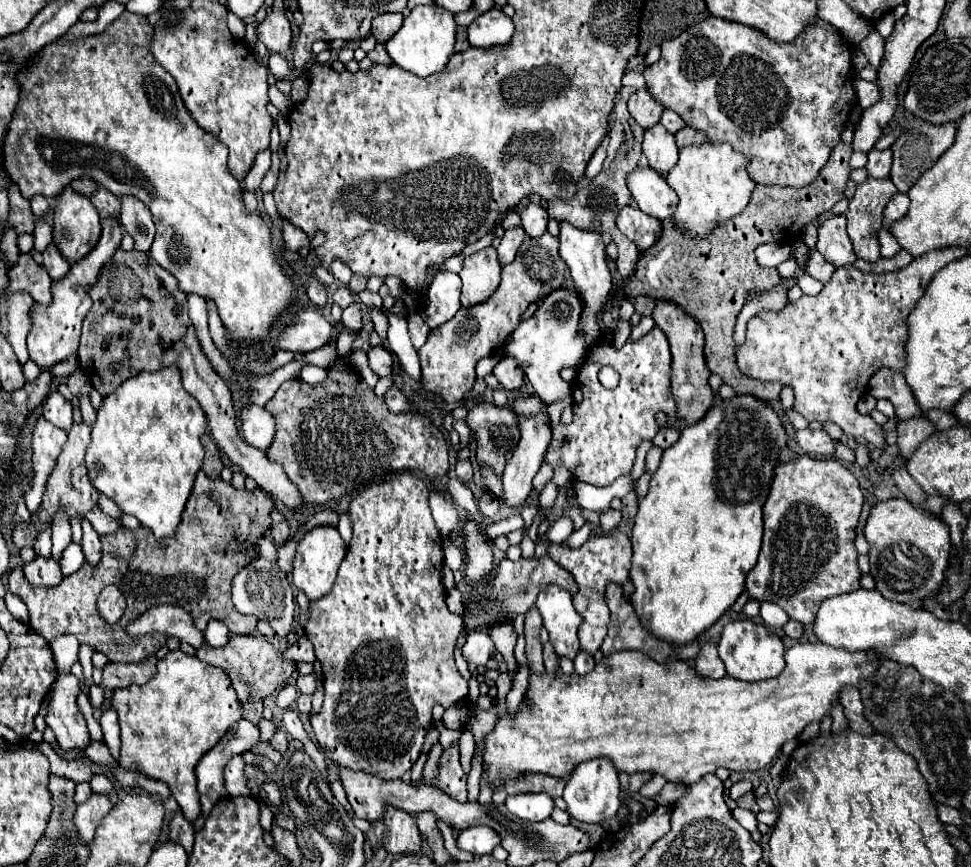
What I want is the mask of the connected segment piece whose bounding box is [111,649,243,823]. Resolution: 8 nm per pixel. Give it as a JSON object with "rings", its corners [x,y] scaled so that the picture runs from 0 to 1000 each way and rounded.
{"rings":[[[182,749],[174,751],[162,765],[162,776],[151,790],[120,795],[114,802],[114,811],[123,822],[125,836],[123,882],[145,889],[149,896],[170,901],[186,928],[188,942],[199,949],[207,938],[201,882],[228,855],[238,836],[250,829],[250,815],[236,779],[230,772],[211,767],[203,758]]]}

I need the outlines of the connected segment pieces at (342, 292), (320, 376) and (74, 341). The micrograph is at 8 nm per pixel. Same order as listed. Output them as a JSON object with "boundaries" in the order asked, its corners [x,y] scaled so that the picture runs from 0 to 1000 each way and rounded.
{"boundaries":[[[[349,331],[345,338],[343,338],[343,347],[349,352],[349,354],[359,354],[366,345],[364,345],[364,340],[361,340],[361,336],[357,333],[357,331]]],[[[312,421],[308,435],[314,437],[316,442],[324,444],[324,442],[331,442],[337,435],[337,426],[331,426],[331,423],[324,423],[324,421]]],[[[104,255],[104,273],[100,278],[100,283],[94,287],[94,292],[90,292],[90,296],[85,296],[85,301],[79,301],[73,306],[69,319],[55,324],[55,347],[53,352],[40,352],[36,349],[32,356],[32,384],[28,386],[28,403],[30,403],[30,412],[42,423],[48,426],[57,419],[67,416],[69,412],[77,409],[81,403],[81,389],[83,389],[83,373],[90,363],[90,359],[94,356],[94,343],[92,343],[92,333],[96,331],[96,326],[102,319],[104,308],[116,296],[116,292],[123,287],[125,283],[125,273],[127,273],[127,264],[120,255]]]]}

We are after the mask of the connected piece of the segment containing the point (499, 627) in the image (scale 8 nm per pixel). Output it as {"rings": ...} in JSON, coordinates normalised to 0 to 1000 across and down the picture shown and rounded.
{"rings":[[[514,716],[510,719],[508,723],[504,723],[504,732],[510,742],[510,749],[518,755],[520,765],[522,765],[522,772],[524,774],[532,774],[532,762],[528,758],[528,746],[530,746],[530,739],[532,739],[532,730],[530,730],[530,723],[528,723],[528,716]]]}

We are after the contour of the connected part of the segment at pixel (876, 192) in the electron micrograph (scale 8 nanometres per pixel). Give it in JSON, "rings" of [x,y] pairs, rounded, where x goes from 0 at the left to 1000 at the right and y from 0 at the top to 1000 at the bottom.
{"rings":[[[891,206],[891,211],[883,213],[878,230],[874,232],[872,250],[872,269],[878,278],[881,294],[891,301],[905,299],[905,278],[903,266],[907,262],[909,241],[916,230],[924,223],[922,213],[916,206]]]}

